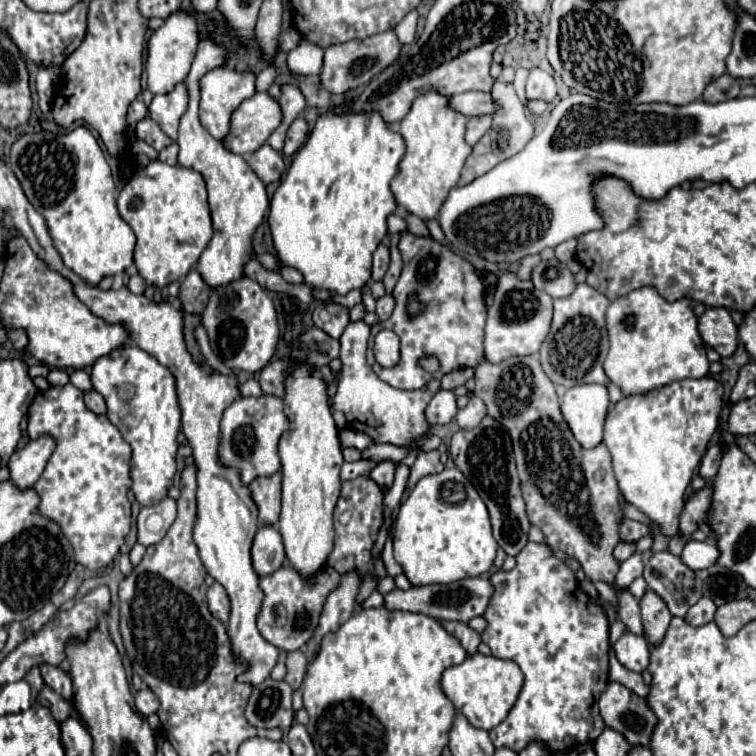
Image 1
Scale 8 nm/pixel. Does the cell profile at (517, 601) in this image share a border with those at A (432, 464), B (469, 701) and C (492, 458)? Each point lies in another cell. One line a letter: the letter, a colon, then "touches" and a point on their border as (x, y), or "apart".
A: apart
B: touches (519, 691)
C: touches (522, 548)

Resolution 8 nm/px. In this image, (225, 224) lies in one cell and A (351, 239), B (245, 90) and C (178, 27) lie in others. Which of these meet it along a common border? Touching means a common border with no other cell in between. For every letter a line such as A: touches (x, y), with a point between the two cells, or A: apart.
A: touches (269, 204)
B: touches (198, 105)
C: touches (193, 60)

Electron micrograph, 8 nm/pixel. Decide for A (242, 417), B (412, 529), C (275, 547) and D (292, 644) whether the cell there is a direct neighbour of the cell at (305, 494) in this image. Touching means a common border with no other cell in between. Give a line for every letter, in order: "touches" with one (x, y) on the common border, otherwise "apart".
A: touches (282, 434)
B: apart
C: touches (283, 544)
D: touches (302, 576)

